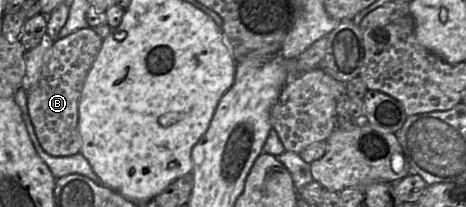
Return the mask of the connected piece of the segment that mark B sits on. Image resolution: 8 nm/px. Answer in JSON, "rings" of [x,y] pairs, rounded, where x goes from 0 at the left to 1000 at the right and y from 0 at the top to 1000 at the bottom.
{"rings":[[[197,130],[176,135],[116,198],[94,271],[79,406],[60,444],[60,541],[90,715],[109,754],[137,758],[172,734],[167,522],[174,444],[221,208]]]}

